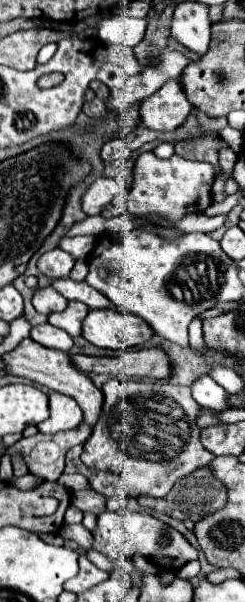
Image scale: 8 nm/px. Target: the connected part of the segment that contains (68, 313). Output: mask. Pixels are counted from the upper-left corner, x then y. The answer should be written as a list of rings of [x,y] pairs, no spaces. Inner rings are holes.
[[[70,301],[64,311],[52,313],[52,315],[48,317],[48,323],[54,325],[54,327],[64,329],[68,335],[76,337],[76,335],[82,333],[82,321],[84,321],[84,317],[88,315],[88,311],[90,311],[90,309],[88,309],[86,305],[82,305],[80,301]]]

